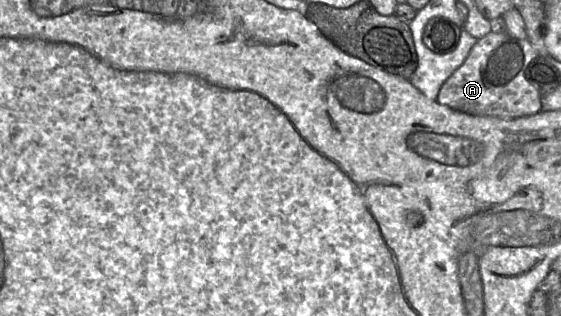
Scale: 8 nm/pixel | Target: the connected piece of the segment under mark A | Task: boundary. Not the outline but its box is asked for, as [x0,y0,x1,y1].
[436,32,542,119]

